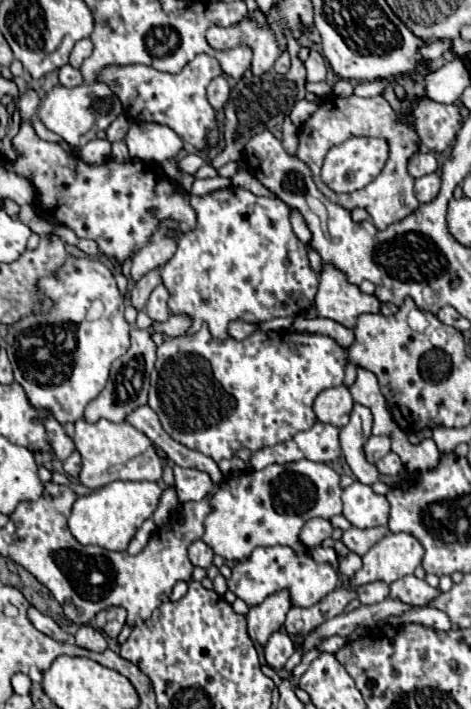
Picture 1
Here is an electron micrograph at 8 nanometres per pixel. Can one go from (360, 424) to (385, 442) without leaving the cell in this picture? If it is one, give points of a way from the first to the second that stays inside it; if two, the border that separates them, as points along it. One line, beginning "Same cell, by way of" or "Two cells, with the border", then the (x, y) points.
Two cells, with the border (372, 436), (367, 441), (367, 444), (364, 446), (364, 450), (367, 459), (371, 463), (375, 464)

